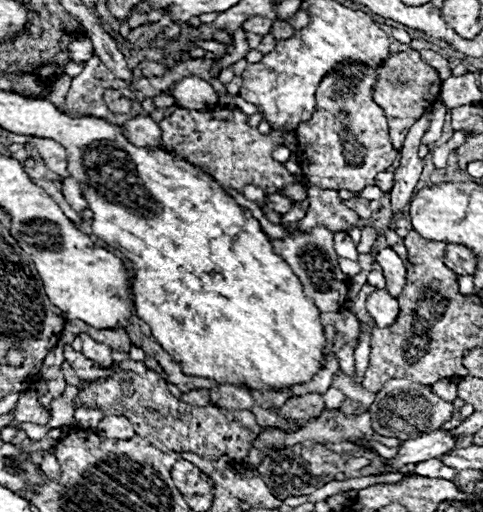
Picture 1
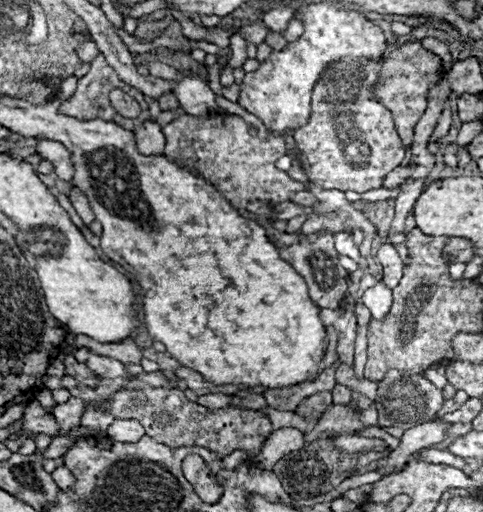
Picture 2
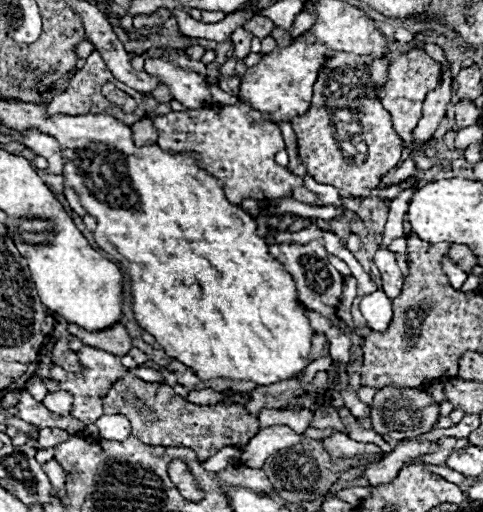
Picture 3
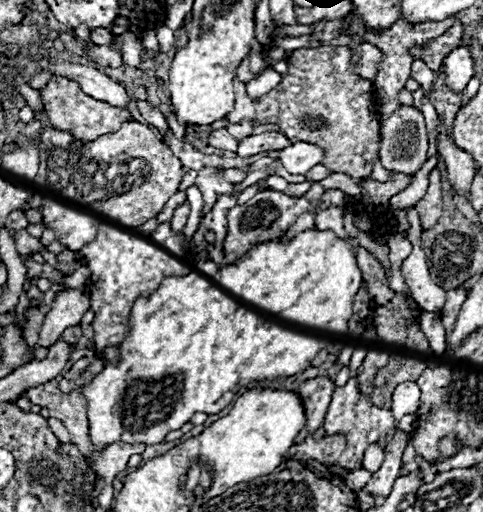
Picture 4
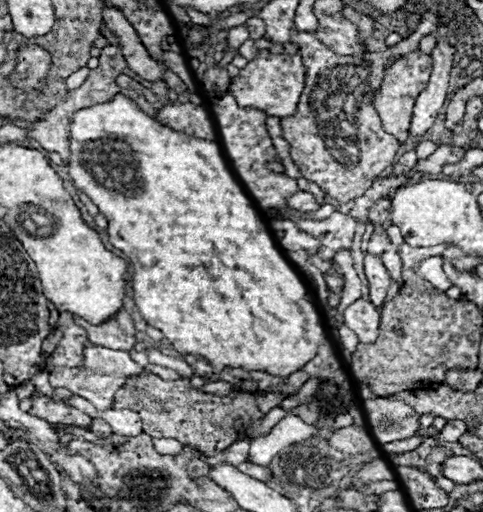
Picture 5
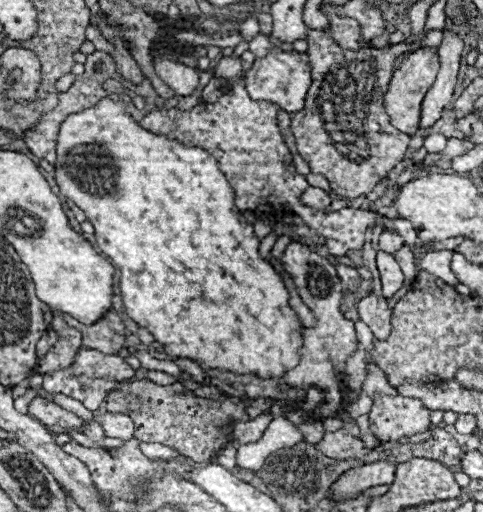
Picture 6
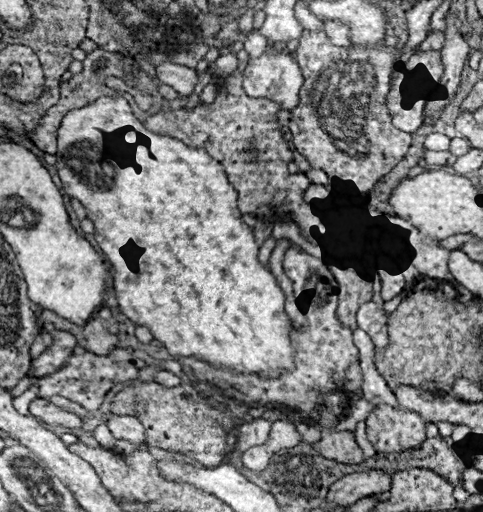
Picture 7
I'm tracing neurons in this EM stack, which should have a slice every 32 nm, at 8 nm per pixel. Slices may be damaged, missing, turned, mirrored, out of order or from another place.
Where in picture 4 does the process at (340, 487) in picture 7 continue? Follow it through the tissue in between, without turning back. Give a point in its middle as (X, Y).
(461, 167)

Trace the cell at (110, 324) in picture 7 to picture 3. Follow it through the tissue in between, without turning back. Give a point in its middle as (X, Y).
(116, 341)

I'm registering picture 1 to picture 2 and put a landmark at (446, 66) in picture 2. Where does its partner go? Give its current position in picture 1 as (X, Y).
(442, 78)

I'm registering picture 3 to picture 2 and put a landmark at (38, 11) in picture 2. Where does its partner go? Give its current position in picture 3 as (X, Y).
(31, 9)

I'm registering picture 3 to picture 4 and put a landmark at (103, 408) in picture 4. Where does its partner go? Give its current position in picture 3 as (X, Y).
(90, 128)

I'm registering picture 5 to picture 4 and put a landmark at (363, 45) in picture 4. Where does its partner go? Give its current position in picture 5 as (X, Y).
(480, 369)

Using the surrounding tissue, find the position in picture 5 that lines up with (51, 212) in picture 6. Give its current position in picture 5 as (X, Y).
(62, 207)

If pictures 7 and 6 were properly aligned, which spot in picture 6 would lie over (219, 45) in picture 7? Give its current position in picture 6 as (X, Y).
(222, 45)

